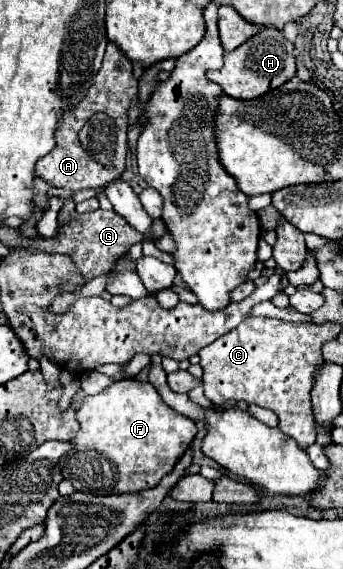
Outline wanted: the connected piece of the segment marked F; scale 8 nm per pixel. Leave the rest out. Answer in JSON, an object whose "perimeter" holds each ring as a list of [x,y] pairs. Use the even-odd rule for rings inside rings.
{"perimeter":[[[118,380],[106,392],[100,392],[96,396],[86,396],[76,416],[80,422],[80,432],[74,438],[74,448],[60,460],[60,470],[64,478],[74,484],[76,490],[88,494],[90,492],[132,494],[146,488],[154,488],[168,472],[174,470],[178,458],[190,448],[198,432],[194,420],[168,408],[150,382],[138,382],[138,380]]]}

